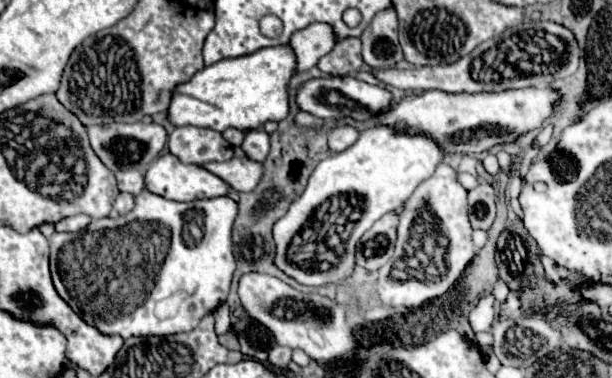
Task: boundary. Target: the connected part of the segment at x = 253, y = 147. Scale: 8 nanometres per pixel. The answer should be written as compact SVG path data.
M261 127L259 129L247 129L241 149L245 151L247 157L251 157L255 161L265 161L267 153L269 153L269 135Z

